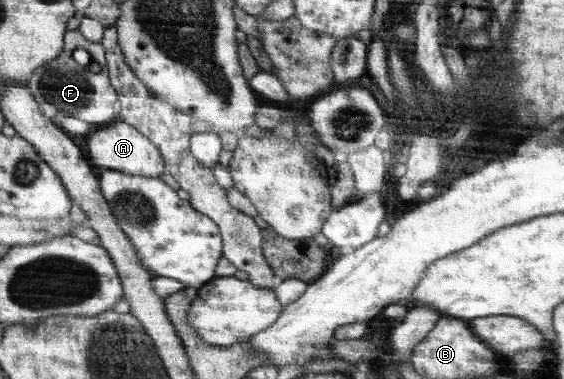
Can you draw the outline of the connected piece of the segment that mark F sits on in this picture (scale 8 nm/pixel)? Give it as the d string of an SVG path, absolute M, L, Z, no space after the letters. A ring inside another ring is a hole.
M78 30L69 31L65 35L65 51L52 62L45 63L35 70L25 83L35 98L39 101L40 111L49 119L59 119L62 115L68 115L96 125L97 123L109 123L117 119L122 107L117 103L117 91L113 89L107 70L107 52L100 42L94 42ZM76 49L84 49L91 55L91 61L98 63L101 72L93 73L89 67L82 67L72 57Z

